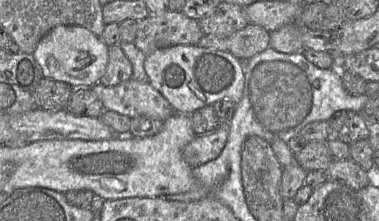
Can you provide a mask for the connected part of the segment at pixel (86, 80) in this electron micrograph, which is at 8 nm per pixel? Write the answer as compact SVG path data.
M59 25L51 29L32 54L47 78L65 82L71 87L91 88L106 71L109 47L101 37L78 25Z

